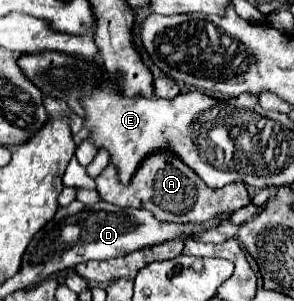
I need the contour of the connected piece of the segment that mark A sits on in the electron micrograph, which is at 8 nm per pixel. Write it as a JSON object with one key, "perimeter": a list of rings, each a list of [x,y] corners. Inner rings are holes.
{"perimeter":[[[157,151],[145,157],[145,161],[141,161],[129,183],[119,181],[117,169],[111,163],[101,175],[95,177],[95,185],[101,199],[107,203],[119,207],[145,207],[157,219],[177,223],[207,221],[209,217],[213,217],[213,213],[233,213],[251,203],[251,197],[243,183],[229,183],[221,189],[211,189],[197,177],[197,173],[189,165],[185,165],[171,151]]]}

